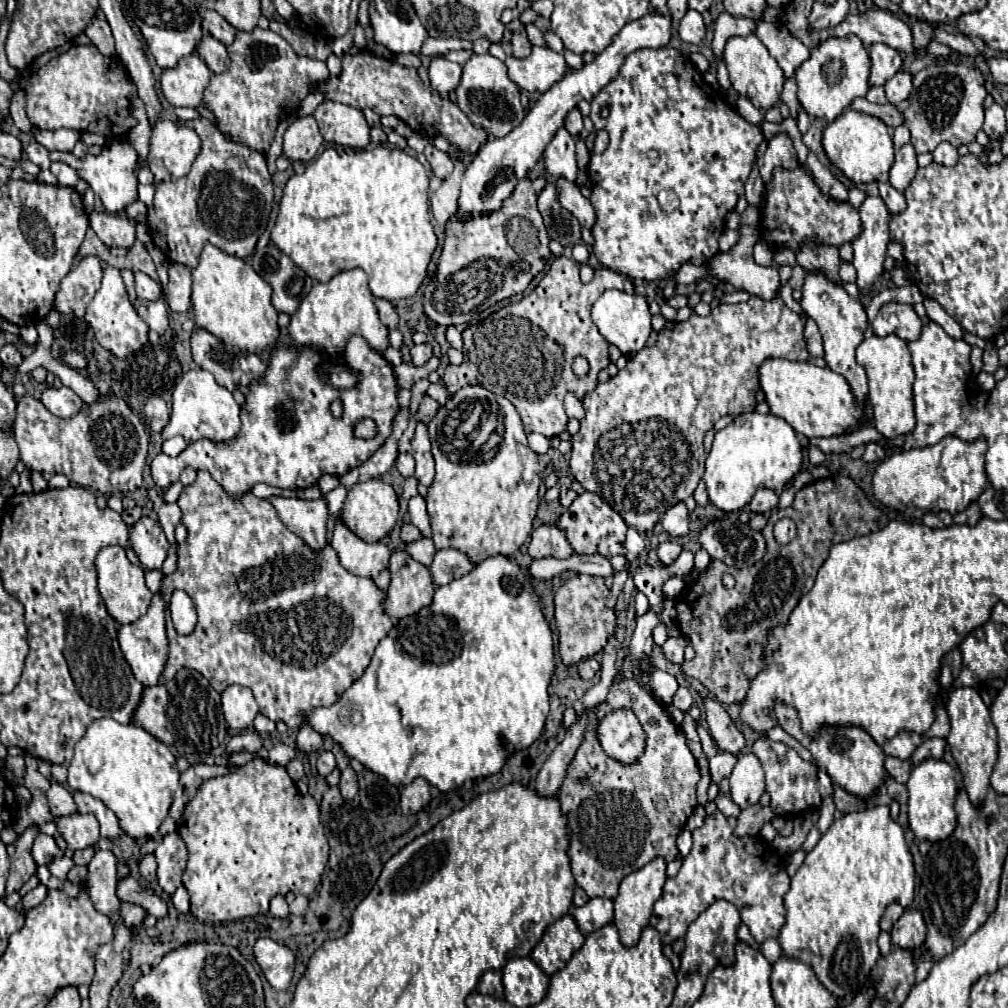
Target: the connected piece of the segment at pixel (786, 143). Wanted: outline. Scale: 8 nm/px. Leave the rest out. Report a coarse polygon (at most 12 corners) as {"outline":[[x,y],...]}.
{"outline":[[786,133],[768,139],[758,159],[764,183],[774,167],[794,169],[796,149]]}

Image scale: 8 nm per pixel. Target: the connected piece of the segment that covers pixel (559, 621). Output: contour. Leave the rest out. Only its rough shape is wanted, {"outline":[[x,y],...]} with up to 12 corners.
{"outline":[[584,573],[556,589],[564,665],[608,643],[616,611],[604,577]]}

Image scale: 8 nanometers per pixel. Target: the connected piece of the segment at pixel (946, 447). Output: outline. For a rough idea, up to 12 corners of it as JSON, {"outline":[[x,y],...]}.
{"outline":[[986,441],[892,453],[878,503],[908,519],[964,511],[988,487]]}

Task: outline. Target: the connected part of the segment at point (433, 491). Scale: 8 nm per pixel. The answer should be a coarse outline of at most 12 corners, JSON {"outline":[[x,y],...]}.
{"outline":[[472,387],[428,423],[436,549],[514,555],[540,503],[540,463],[506,399],[482,463],[450,457]]}

